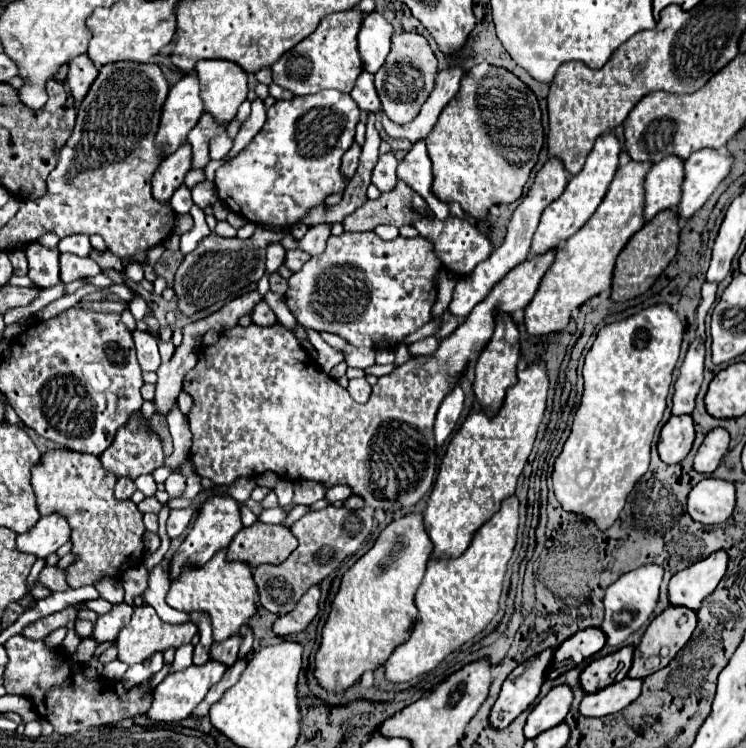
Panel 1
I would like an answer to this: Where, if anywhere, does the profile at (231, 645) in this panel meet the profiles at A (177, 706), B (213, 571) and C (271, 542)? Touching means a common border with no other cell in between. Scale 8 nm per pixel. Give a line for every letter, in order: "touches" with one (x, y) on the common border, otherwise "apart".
A: touches (220, 661)
B: touches (225, 638)
C: apart

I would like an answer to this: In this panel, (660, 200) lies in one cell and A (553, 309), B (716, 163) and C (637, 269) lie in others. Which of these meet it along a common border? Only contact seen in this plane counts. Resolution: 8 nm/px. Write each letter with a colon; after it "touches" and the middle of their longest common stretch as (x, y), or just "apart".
A: touches (644, 192)
B: touches (682, 182)
C: touches (660, 212)

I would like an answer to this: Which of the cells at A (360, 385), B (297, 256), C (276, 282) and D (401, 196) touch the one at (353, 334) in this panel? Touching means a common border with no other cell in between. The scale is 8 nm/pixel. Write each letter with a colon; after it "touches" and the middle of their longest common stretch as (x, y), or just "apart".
A: apart
B: touches (302, 265)
C: touches (287, 287)
D: touches (359, 231)

